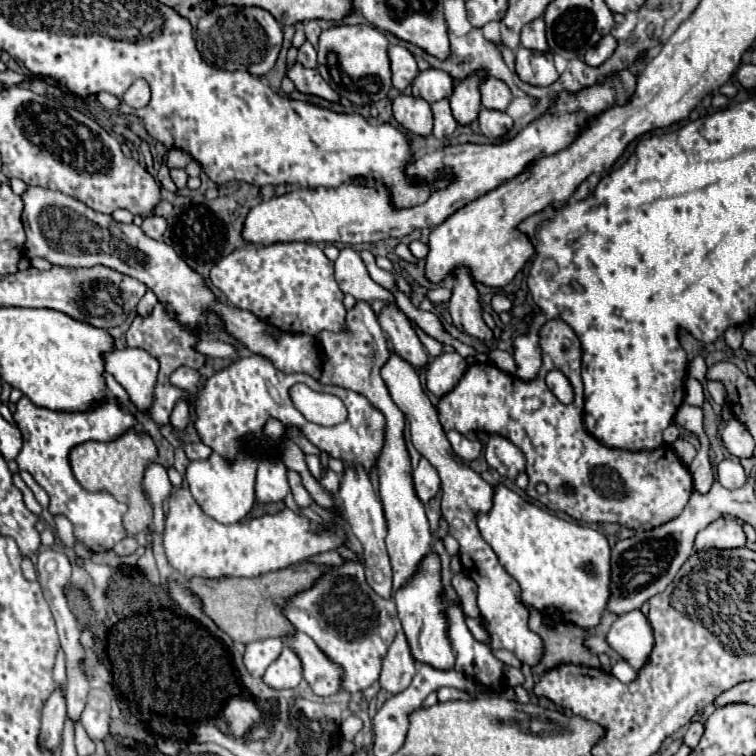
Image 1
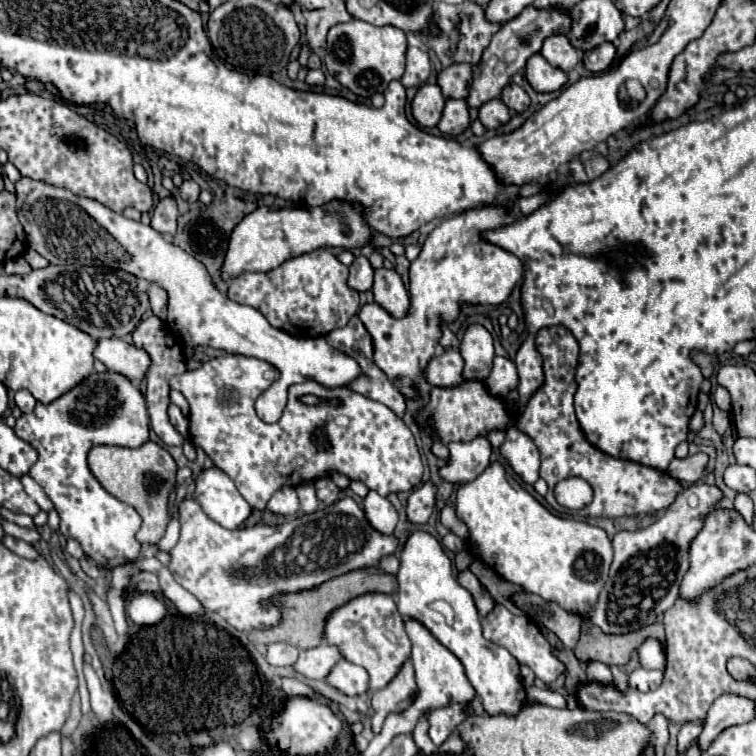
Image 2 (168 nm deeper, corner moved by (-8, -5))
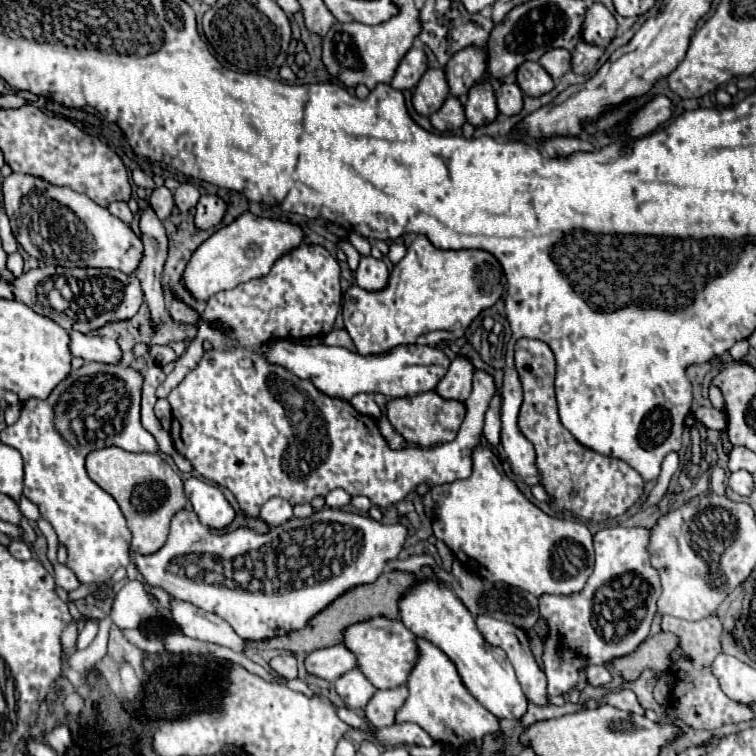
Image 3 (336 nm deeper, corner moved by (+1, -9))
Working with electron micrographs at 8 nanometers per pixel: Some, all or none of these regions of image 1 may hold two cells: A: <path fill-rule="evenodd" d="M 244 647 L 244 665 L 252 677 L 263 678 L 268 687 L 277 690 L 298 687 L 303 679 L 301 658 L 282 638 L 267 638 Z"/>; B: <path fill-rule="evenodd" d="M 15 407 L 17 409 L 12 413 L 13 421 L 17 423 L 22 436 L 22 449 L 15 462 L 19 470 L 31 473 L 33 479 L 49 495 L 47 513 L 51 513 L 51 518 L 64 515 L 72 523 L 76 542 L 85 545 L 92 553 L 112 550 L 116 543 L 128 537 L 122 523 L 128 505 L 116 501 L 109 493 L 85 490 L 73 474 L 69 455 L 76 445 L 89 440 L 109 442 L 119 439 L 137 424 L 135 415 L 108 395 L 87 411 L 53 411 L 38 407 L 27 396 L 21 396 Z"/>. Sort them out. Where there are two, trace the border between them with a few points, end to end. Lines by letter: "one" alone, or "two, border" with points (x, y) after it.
A: two, border (286, 646), (264, 671), (263, 678)
B: one

